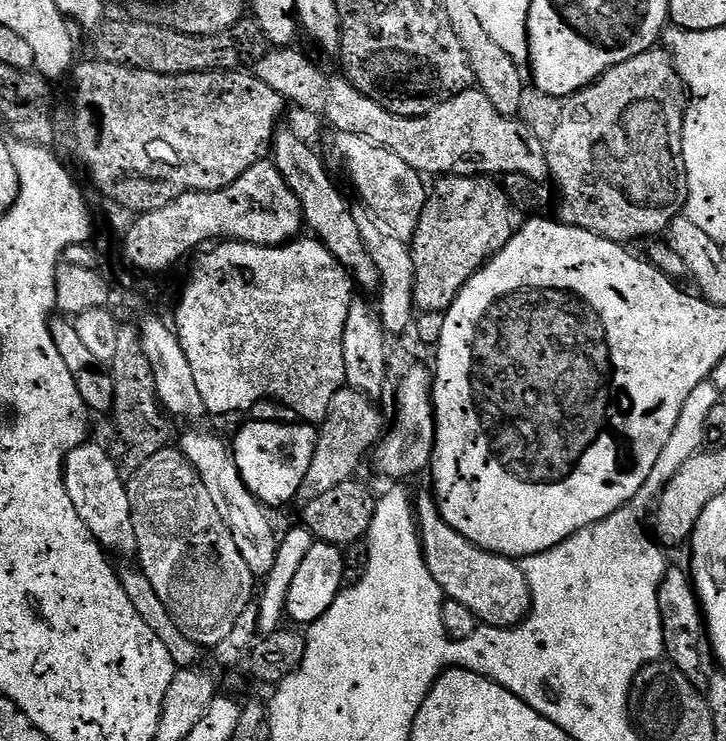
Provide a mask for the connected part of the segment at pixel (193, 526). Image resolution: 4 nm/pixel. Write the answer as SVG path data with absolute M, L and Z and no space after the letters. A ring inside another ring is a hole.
M176 446L158 450L158 454L154 454L146 466L139 468L127 485L134 534L138 534L136 553L140 571L150 578L150 586L154 586L158 598L162 598L162 606L166 606L170 618L174 618L178 630L182 630L182 634L186 634L186 638L201 649L215 649L216 644L228 637L230 630L234 630L234 622L238 622L238 618L242 618L244 611L253 603L254 577L250 566L246 566L246 558L242 558L238 546L234 546L230 530L222 522L218 510L214 510L210 490L202 486L202 478L198 478L194 466Z

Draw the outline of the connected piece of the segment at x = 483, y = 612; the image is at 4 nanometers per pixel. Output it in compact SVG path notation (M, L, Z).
M417 495L414 511L424 561L445 597L462 602L462 606L470 609L481 625L489 628L514 628L521 624L532 610L532 595L519 563L513 557L487 552L462 538L462 534L442 518L431 495Z

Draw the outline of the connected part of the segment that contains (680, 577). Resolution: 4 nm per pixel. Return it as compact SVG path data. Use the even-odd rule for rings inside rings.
M675 566L665 572L658 590L658 610L662 618L662 638L667 659L676 665L695 688L707 689L709 673L704 672L704 660L700 657L700 648L696 644L705 643L706 625L700 606L700 597L696 595L691 575L685 569Z

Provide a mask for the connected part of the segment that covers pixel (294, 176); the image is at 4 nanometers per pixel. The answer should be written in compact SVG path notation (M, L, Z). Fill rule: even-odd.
M277 131L270 149L271 159L282 178L290 186L290 190L300 200L307 227L313 228L315 239L334 254L336 261L344 267L345 272L357 285L360 284L372 294L380 291L380 275L378 266L374 266L374 258L370 258L370 250L366 250L366 242L362 242L362 230L358 230L358 222L354 222L353 205L336 189L332 176L320 156L296 132Z

